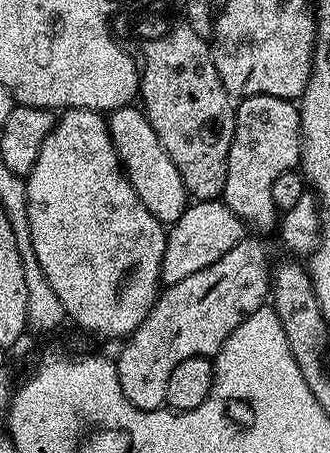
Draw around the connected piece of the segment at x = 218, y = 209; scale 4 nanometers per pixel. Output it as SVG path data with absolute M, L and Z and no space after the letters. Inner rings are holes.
M222 200L195 201L188 204L181 219L170 222L167 229L165 255L161 259L159 280L164 286L181 283L181 279L189 279L189 275L197 275L197 271L205 271L212 263L217 263L221 255L233 251L237 243L241 243L245 236L243 221L229 211Z

